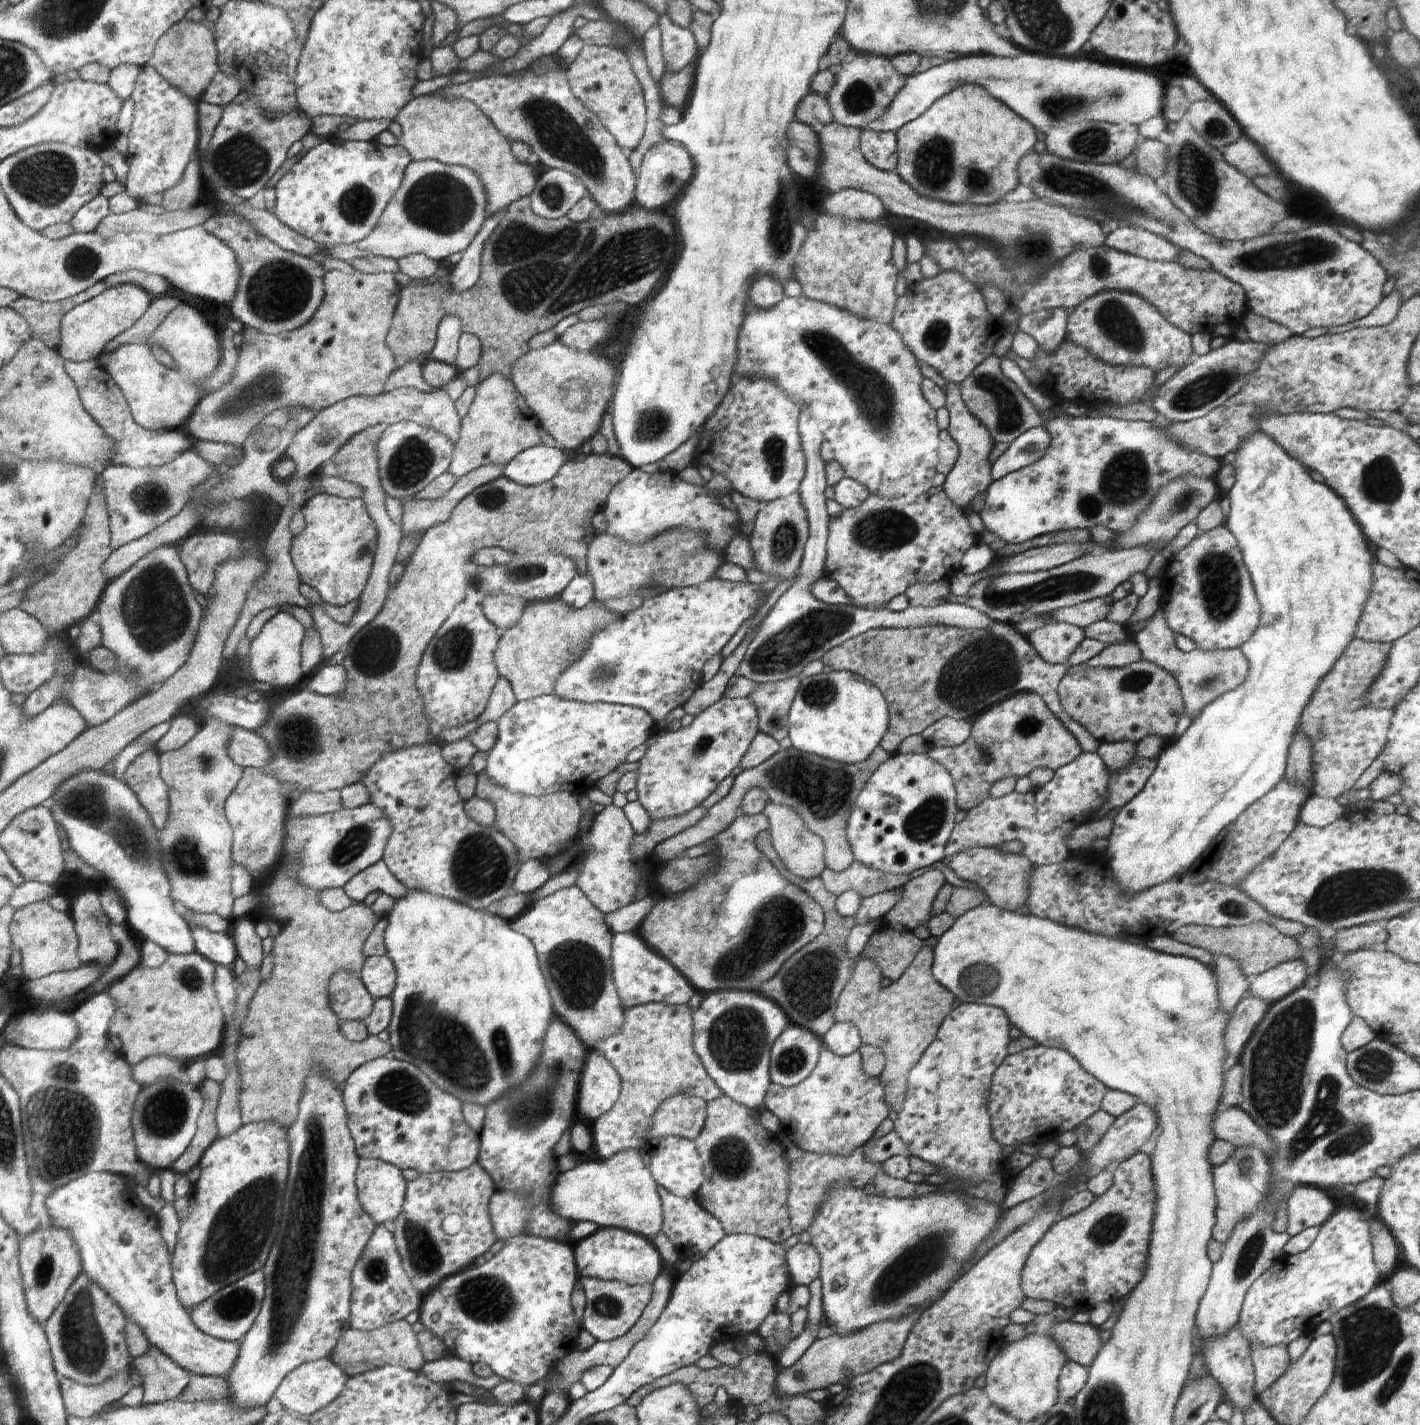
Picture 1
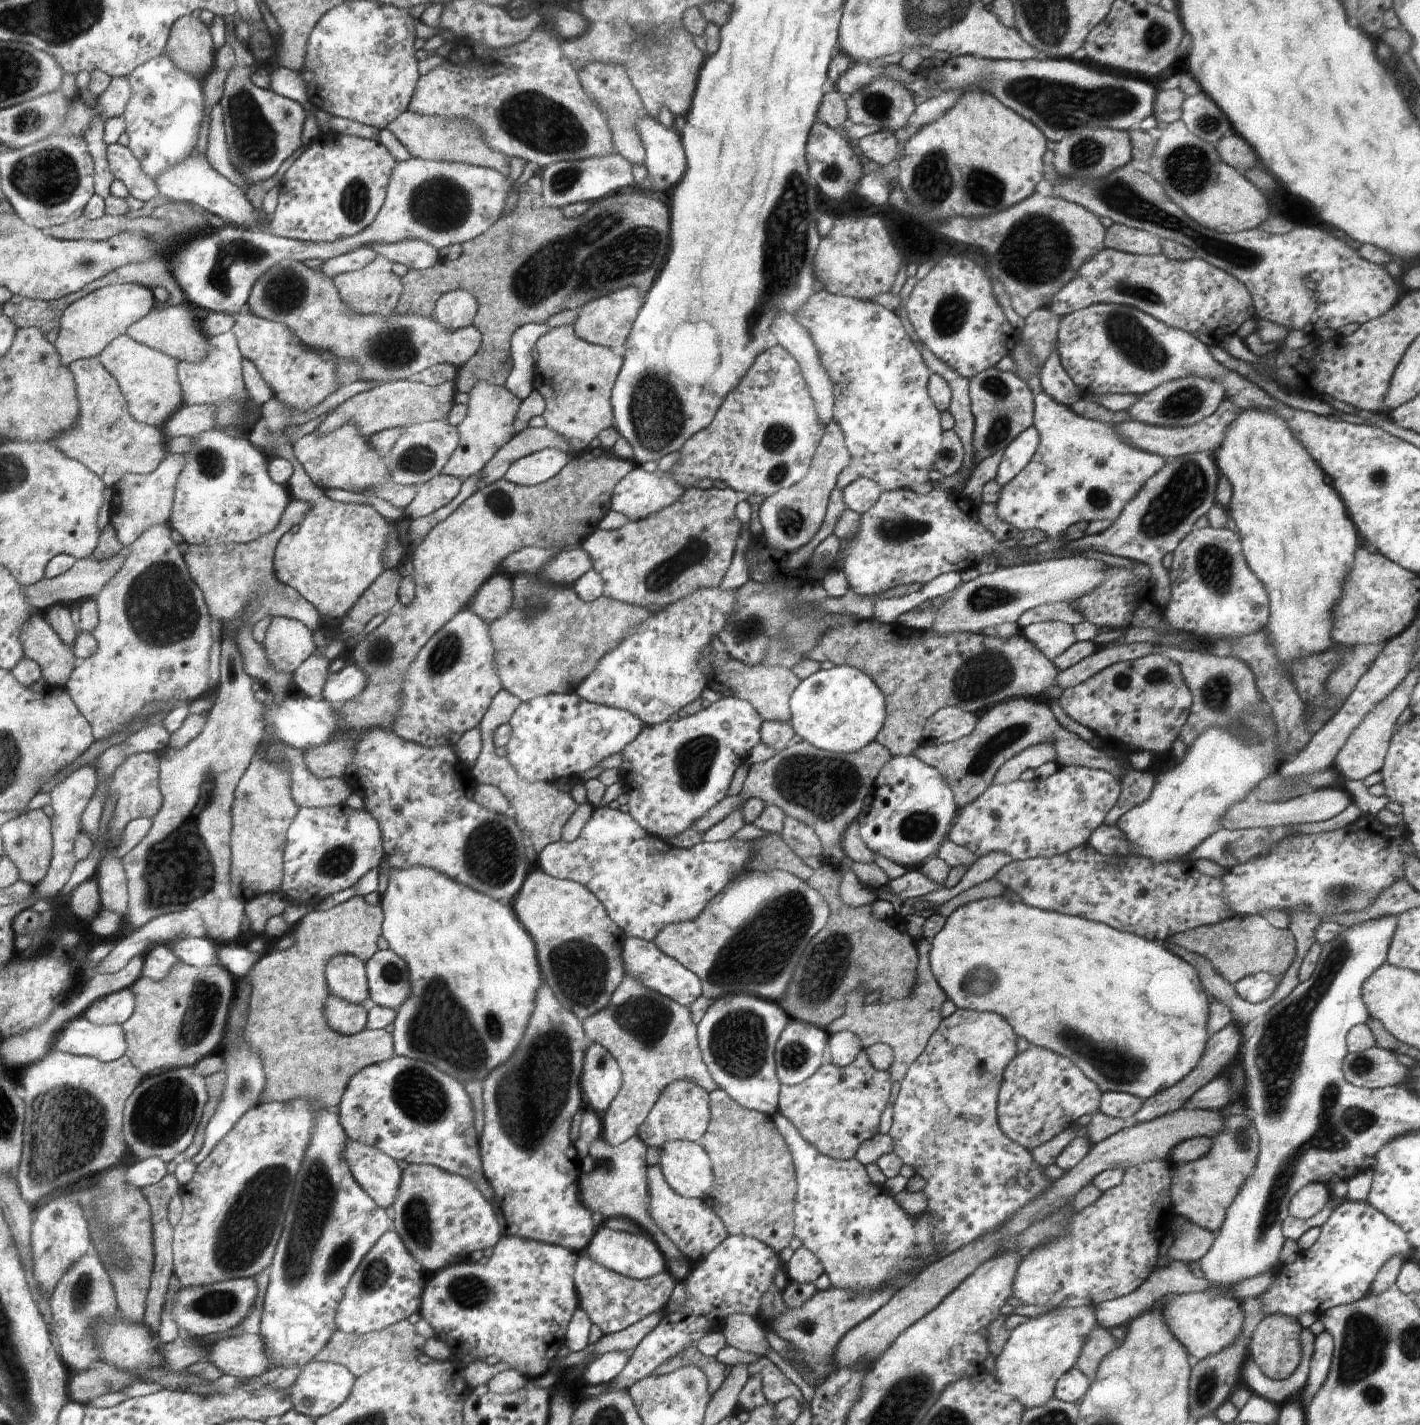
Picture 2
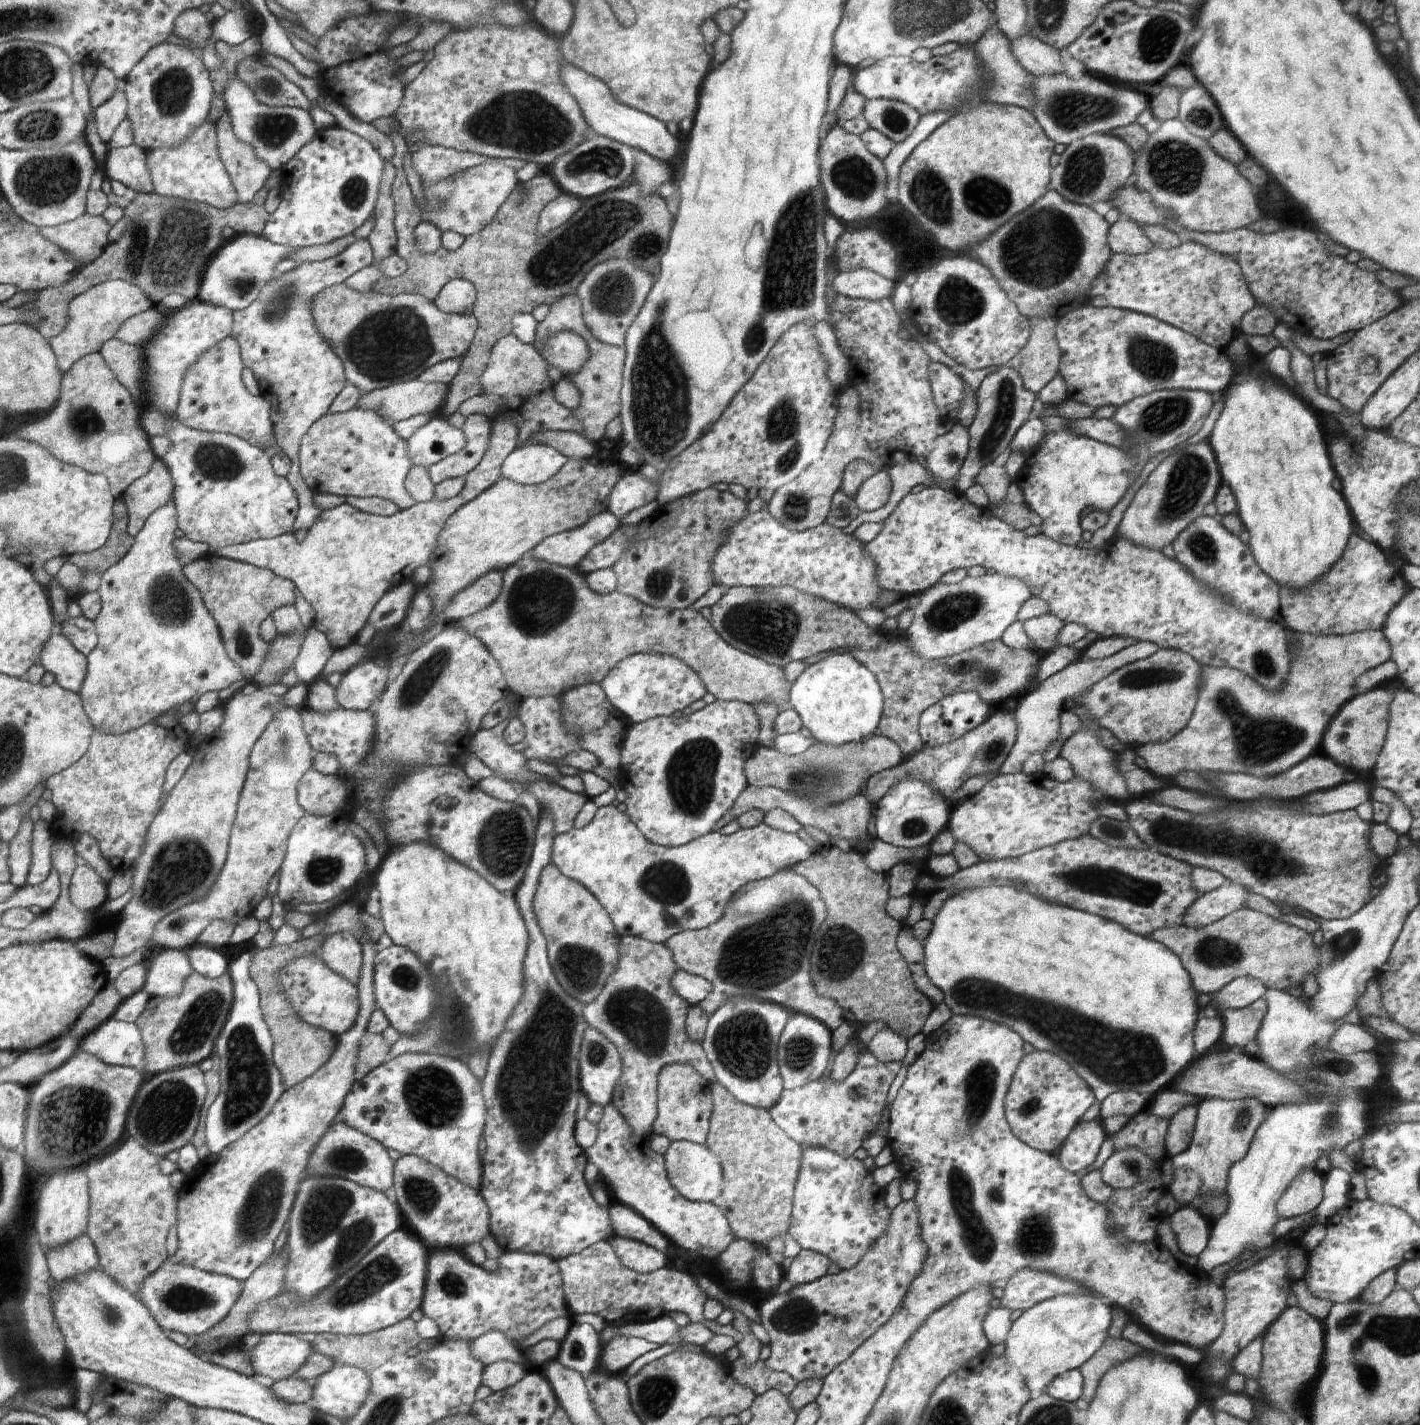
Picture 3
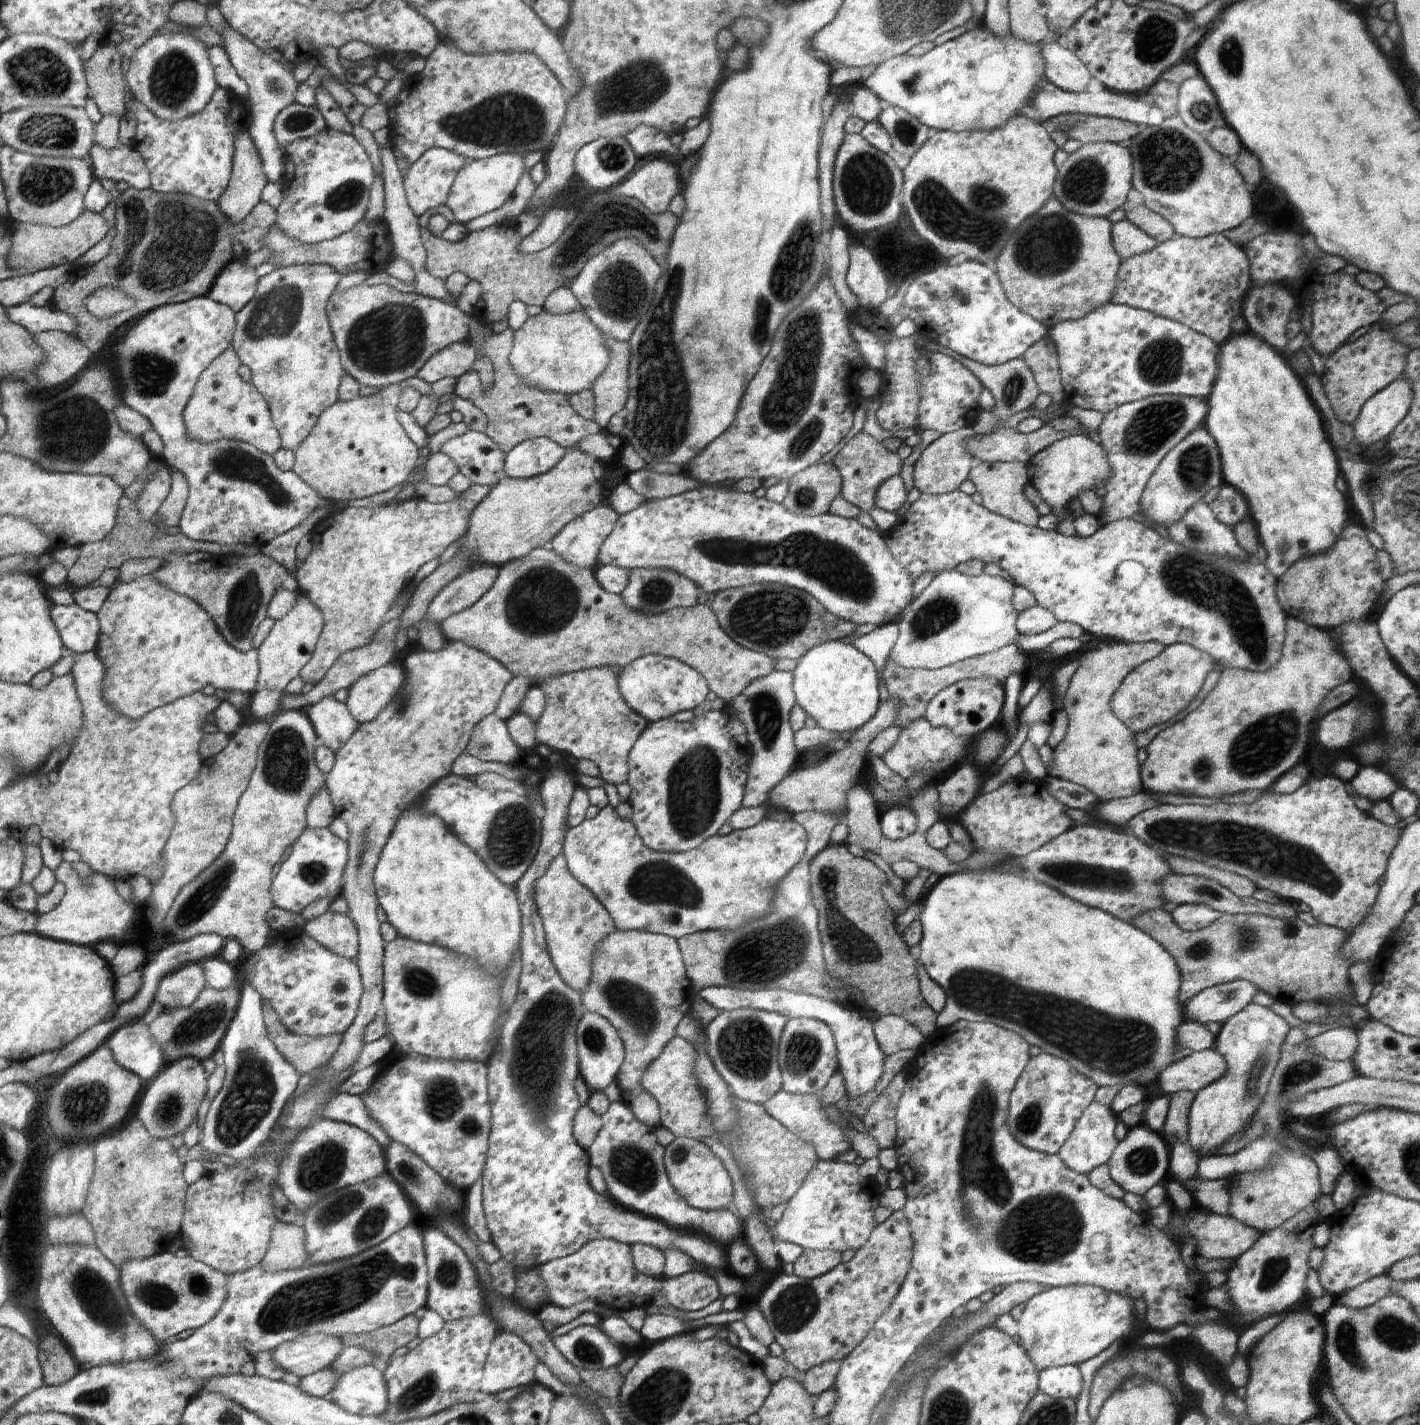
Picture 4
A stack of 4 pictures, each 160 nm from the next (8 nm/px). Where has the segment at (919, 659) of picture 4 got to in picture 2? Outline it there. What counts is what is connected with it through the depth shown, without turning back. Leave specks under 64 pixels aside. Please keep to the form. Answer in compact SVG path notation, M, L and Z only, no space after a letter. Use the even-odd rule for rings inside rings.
M1073 554L1071 557L1049 559L1025 565L996 568L991 573L979 575L976 579L962 584L954 590L953 596L939 608L939 616L934 621L932 631L939 633L982 633L983 628L1002 623L1016 623L1030 609L1052 603L1071 603L1096 591L1106 580L1109 565L1099 559Z

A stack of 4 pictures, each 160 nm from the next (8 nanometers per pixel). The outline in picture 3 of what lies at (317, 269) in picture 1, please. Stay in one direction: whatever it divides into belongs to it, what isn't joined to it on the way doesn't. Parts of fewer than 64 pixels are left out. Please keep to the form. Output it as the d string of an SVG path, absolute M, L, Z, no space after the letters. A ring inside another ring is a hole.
M346 283L340 285L332 285L325 288L322 292L318 293L311 302L311 313L313 314L314 322L317 324L318 332L329 342L332 349L341 357L341 361L345 365L345 374L348 378L348 384L358 387L362 395L368 394L376 389L389 387L396 383L403 383L412 379L420 377L426 369L431 366L437 365L439 362L450 359L461 359L472 348L473 341L476 340L477 326L479 322L477 318L472 315L446 313L439 309L432 301L423 297L422 295L412 293L402 293L398 296L382 295L376 291L370 293L361 293L353 288L350 288Z

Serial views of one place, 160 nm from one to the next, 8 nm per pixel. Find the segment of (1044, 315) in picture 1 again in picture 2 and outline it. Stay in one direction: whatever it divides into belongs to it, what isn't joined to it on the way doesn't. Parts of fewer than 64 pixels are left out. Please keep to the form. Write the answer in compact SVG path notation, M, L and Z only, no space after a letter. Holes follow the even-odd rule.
M1057 346L1046 357L1041 366L1039 382L1041 383L1040 390L1046 391L1046 394L1067 407L1072 406L1082 398L1079 388L1062 366Z

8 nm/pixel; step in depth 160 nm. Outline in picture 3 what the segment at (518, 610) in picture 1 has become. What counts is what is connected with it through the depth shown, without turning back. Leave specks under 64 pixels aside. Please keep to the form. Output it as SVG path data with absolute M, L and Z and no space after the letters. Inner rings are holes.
M501 571L488 572L478 578L453 598L442 616L443 624L460 622L462 619L472 617L474 613L490 607L502 593L502 586Z

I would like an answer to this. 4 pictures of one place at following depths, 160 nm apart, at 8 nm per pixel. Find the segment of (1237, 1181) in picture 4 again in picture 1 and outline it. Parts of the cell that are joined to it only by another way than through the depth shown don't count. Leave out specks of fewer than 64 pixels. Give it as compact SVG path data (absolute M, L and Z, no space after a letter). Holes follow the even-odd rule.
M1295 1186L1287 1198L1287 1233L1292 1237L1310 1226L1322 1226L1336 1212L1332 1198L1320 1187Z

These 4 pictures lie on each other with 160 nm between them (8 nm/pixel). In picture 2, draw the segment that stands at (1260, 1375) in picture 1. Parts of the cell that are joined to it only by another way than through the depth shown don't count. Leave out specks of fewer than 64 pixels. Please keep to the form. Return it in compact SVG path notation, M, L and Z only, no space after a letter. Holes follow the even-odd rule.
M1278 1313L1266 1315L1265 1319L1255 1326L1247 1346L1248 1356L1265 1377L1284 1380L1296 1370L1301 1357L1299 1334L1302 1329L1298 1320L1284 1317Z

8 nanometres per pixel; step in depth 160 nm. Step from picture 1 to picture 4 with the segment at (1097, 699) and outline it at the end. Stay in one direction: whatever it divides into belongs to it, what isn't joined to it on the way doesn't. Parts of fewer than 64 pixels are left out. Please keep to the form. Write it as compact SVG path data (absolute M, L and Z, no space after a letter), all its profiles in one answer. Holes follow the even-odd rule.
M1174 643L1153 659L1131 670L1113 694L1113 713L1133 732L1144 732L1157 724L1166 724L1170 718L1186 710L1208 672L1220 669L1205 652L1186 643Z

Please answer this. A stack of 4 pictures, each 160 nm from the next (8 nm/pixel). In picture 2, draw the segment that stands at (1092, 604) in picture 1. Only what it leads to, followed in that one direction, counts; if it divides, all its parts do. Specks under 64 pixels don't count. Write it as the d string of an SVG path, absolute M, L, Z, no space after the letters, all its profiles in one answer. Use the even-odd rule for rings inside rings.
M1052 603L1040 605L1036 609L1030 609L1016 623L1021 630L1034 623L1060 621L1076 626L1083 620L1083 614L1071 603Z

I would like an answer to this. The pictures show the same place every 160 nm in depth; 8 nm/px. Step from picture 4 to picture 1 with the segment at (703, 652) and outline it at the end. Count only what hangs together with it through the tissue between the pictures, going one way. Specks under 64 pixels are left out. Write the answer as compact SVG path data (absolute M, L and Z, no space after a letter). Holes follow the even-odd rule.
M560 598L527 604L516 625L499 631L496 663L500 676L508 680L518 701L552 695L556 677L579 657L593 634L609 625L616 617L617 614L610 612L598 600L578 610L570 608ZM790 677L773 683L759 683L748 696L760 714L760 732L778 742L789 736L789 710L800 688L800 677Z

